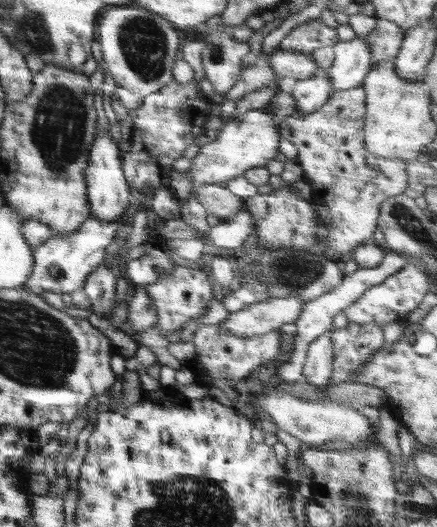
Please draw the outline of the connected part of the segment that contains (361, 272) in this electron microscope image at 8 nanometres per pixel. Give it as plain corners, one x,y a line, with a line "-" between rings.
385,252
382,261
378,265
368,268
358,268
350,274
346,273
343,276
340,286
332,289
330,292
320,295
317,299
304,303
304,308
300,311
300,316
298,316
298,320
295,322
296,327
298,328
298,334
294,337
292,353
290,353
288,361
286,361
286,363
279,367
275,372
278,383
301,381
302,367
304,366
310,343
320,337
320,335
331,332
334,329
334,316
338,315
340,311
343,311
346,307
350,307
350,305
354,304
354,301
358,301
358,299
360,299
360,297
364,295
370,287
379,285
387,277
390,277
393,273
400,271
400,269
411,262
415,262
412,257
406,257
406,255
398,252

